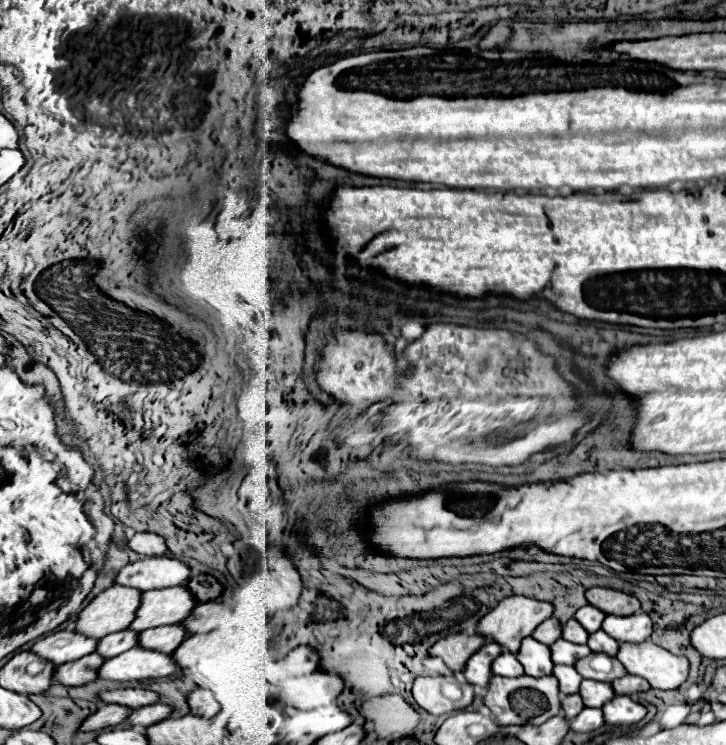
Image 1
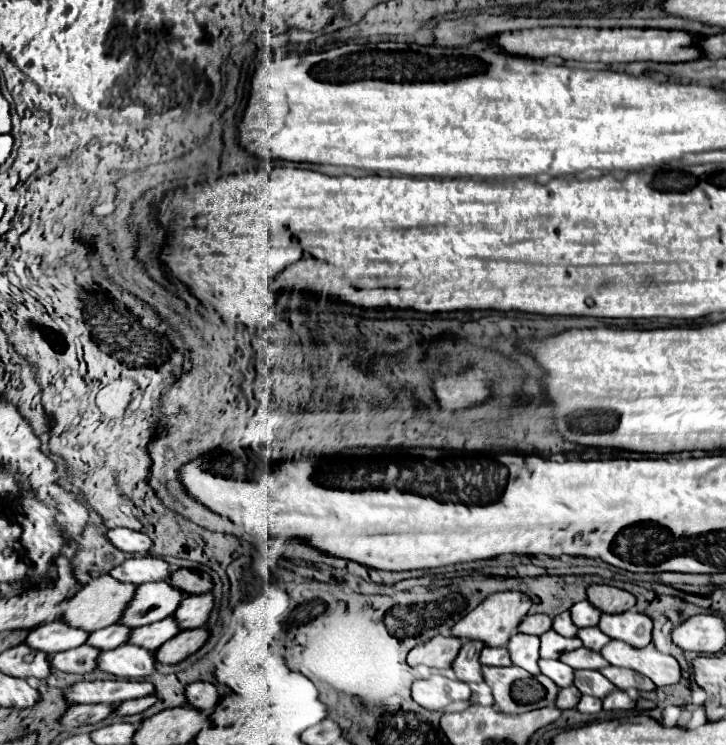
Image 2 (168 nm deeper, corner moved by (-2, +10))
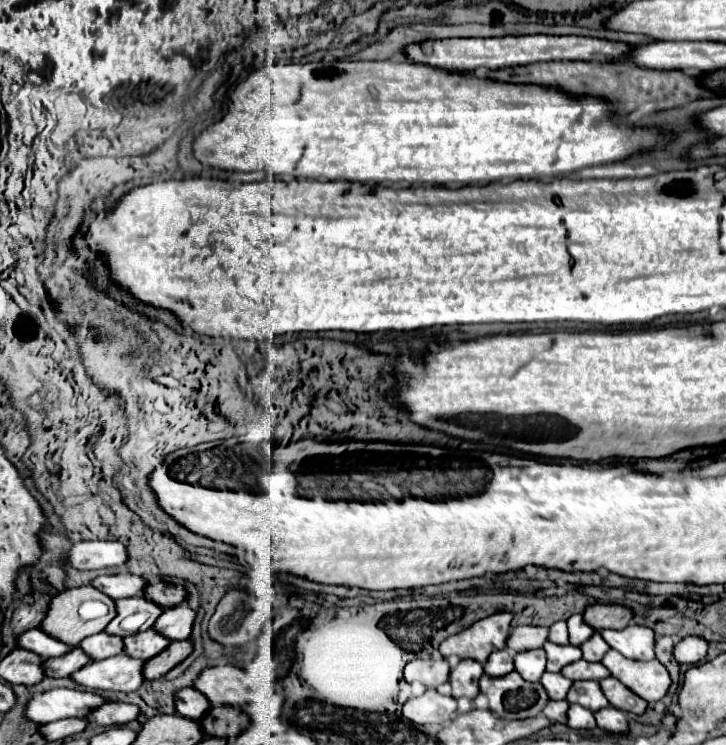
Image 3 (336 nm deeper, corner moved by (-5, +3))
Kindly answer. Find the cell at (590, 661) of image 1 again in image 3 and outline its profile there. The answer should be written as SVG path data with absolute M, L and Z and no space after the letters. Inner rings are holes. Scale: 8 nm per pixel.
M577 660L569 664L565 670L561 670L563 676L569 680L603 680L609 678L609 670L601 662L587 662L587 660Z

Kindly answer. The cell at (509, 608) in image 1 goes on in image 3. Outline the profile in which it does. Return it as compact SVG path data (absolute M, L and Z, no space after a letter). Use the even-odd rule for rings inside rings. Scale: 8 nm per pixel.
M497 612L493 616L487 616L475 622L473 626L465 628L463 632L447 638L439 646L439 654L445 660L457 656L459 660L471 658L485 664L491 652L505 648L505 638L511 630L511 620L511 612Z

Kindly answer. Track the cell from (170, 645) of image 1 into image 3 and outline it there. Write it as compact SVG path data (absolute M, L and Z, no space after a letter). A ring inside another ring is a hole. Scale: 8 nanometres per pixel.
M153 630L137 632L133 636L123 638L123 650L127 652L127 656L139 658L143 662L157 656L167 646L169 646L169 640L165 640L165 636L161 636L159 632L153 632Z

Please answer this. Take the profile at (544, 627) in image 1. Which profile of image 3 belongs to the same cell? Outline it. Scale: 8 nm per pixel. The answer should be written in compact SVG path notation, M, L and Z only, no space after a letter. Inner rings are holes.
M517 626L513 628L513 634L509 634L507 638L507 648L513 654L541 648L547 642L547 634L549 628L543 626Z

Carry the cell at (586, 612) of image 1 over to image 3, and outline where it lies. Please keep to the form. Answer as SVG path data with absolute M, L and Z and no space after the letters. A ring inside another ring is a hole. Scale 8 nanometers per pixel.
M575 614L567 620L569 624L569 642L573 646L581 646L583 642L587 642L591 636L593 636L593 630L583 622L583 616L581 614Z

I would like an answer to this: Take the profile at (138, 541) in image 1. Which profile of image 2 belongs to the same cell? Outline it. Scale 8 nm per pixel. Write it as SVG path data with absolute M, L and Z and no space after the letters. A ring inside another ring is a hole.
M122 527L108 531L108 539L112 541L112 545L116 545L126 553L150 553L154 545L146 533L134 529L122 529Z

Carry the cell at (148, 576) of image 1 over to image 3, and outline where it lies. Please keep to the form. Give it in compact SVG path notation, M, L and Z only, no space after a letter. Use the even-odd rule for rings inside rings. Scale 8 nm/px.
M113 574L113 576L97 576L91 580L91 586L101 590L103 594L117 598L129 598L129 596L141 596L145 588L145 580L133 574Z

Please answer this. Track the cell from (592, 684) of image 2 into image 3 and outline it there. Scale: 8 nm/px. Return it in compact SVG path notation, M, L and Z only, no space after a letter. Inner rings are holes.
M593 680L573 682L573 686L569 690L569 696L567 696L567 702L581 704L591 712L597 712L597 710L603 710L603 708L609 706L609 700L601 692L599 682L593 682Z

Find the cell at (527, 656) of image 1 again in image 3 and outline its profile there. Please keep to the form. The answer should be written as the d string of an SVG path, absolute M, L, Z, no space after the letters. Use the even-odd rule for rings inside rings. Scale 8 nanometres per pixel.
M529 650L519 652L515 656L515 670L529 682L539 682L539 678L545 672L545 650Z

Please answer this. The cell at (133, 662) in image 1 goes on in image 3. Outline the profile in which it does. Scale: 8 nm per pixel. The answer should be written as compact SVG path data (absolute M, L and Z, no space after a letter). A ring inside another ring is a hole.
M125 652L97 660L73 672L69 678L93 692L111 690L111 692L135 692L143 684L143 662L127 656Z

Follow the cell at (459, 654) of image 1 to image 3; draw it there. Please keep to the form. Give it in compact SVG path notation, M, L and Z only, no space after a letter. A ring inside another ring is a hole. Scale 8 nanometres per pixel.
M429 658L429 660L413 660L405 666L405 680L407 682L421 682L427 688L437 688L449 680L449 664L447 660Z

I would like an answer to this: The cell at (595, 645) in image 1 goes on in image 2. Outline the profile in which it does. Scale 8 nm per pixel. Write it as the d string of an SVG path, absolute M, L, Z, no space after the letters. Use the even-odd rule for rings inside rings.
M586 627L586 629L580 629L578 637L582 639L584 647L594 649L594 651L600 651L600 649L610 641L610 637L608 637L606 633L602 633L598 627Z

